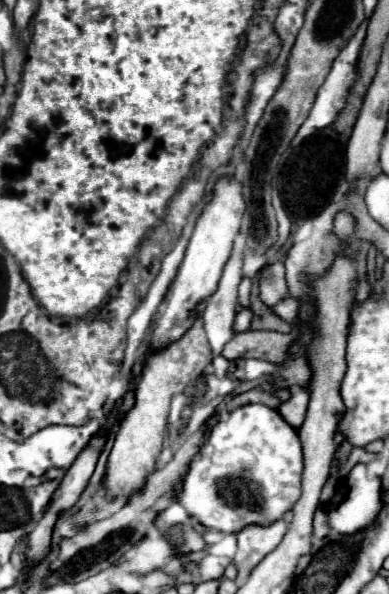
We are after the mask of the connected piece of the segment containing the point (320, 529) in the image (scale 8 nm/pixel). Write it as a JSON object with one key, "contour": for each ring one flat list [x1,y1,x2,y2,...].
{"contour":[[319,508,315,512,315,518,313,518,313,536,315,538,325,538,325,534,329,534,329,526,327,526,327,518,325,518,325,512]]}

